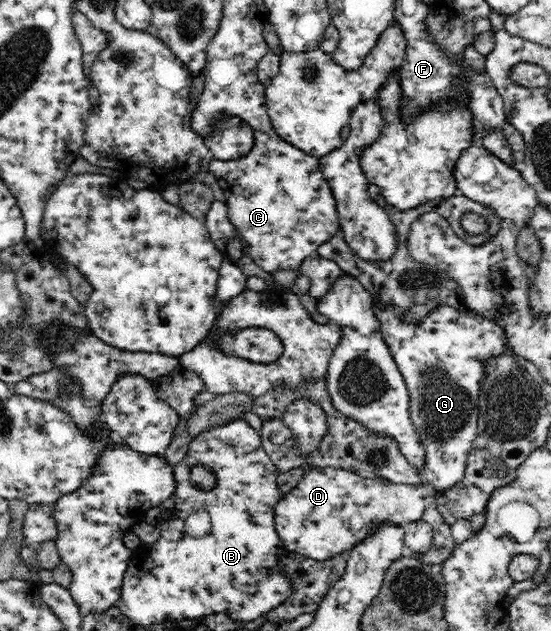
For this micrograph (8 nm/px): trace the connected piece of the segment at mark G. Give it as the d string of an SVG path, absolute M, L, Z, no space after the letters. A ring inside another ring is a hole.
M374 302L372 311L379 323L379 331L390 348L390 353L396 362L397 368L403 375L410 396L410 417L412 425L424 446L424 468L419 471L420 479L433 486L438 492L452 489L459 484L467 469L467 457L476 436L478 435L477 421L479 414L480 391L486 377L486 361L492 361L500 355L512 355L508 342L508 334L500 317L512 313L514 304L506 302L496 308L491 314L476 312L468 308L456 308L450 305L438 305L436 309L424 316L422 321L404 323L401 317L405 314L394 302Z

